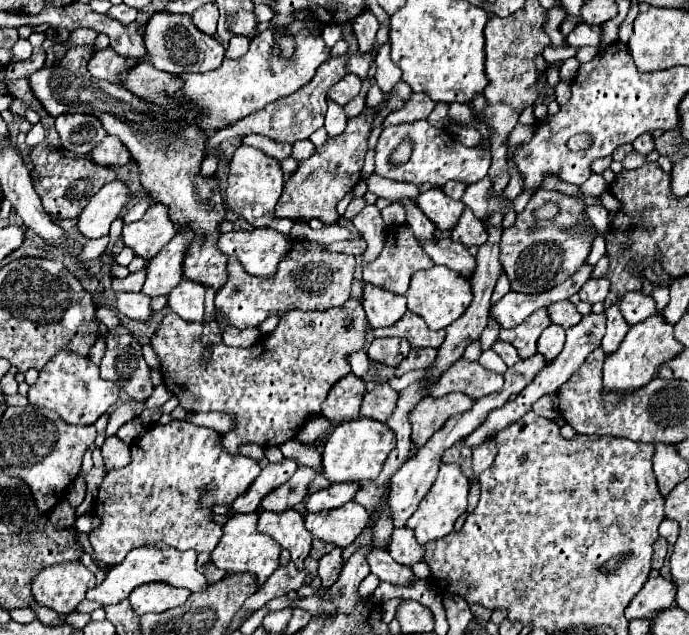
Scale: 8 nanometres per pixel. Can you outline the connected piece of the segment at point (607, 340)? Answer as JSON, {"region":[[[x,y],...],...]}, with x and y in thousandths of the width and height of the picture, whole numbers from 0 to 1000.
{"region":[[[896,471],[887,483],[881,483],[878,490],[878,499],[881,499],[881,521],[878,521],[878,531],[875,531],[875,553],[884,559],[887,553],[893,553],[898,546],[898,540],[904,537],[904,531],[910,528],[913,521],[913,509],[904,502],[901,490],[898,490],[898,477],[901,471]]]}

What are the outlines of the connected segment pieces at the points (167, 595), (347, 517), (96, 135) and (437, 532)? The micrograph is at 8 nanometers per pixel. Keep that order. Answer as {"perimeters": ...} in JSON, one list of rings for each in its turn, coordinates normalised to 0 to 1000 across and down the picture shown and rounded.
{"perimeters":[[[[210,918],[210,921],[202,921],[193,928],[193,934],[187,937],[187,950],[199,969],[208,969],[216,962],[234,965],[234,962],[242,962],[248,956],[266,953],[274,937],[277,937],[277,931],[257,928],[251,921]]],[[[515,789],[480,805],[446,808],[443,814],[443,830],[454,846],[492,861],[509,858],[527,836],[527,824],[533,824],[533,805]]],[[[91,178],[80,191],[80,203],[89,216],[91,235],[112,247],[123,247],[138,225],[152,216],[152,203],[138,181]]],[[[643,729],[637,735],[637,748],[628,761],[628,767],[623,770],[623,776],[614,783],[614,789],[608,792],[605,808],[599,808],[591,817],[591,830],[602,836],[602,849],[608,858],[617,858],[620,852],[631,852],[631,849],[643,849],[646,843],[652,843],[657,836],[657,824],[663,820],[663,814],[678,802],[678,776],[681,776],[681,754],[666,742],[666,735],[660,732],[649,732]]]]}

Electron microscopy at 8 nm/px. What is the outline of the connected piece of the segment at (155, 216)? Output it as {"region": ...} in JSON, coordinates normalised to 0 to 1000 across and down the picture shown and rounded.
{"region":[[[225,320],[213,335],[196,348],[179,354],[179,383],[205,402],[208,408],[222,408],[257,367],[257,354],[245,342],[245,329],[237,320]]]}

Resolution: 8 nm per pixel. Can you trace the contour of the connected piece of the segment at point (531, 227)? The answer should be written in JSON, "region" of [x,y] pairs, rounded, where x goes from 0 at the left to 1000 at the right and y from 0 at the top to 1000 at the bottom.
{"region":[[[785,294],[771,310],[771,317],[779,317],[779,313],[808,317],[814,326],[814,335],[803,348],[779,348],[768,342],[768,320],[765,320],[765,326],[750,339],[747,354],[730,361],[730,373],[724,386],[727,417],[739,436],[742,455],[756,458],[756,461],[785,461],[826,439],[852,411],[861,376],[864,376],[864,370],[858,370],[855,364],[840,364],[840,367],[826,364],[829,357],[840,351],[852,351],[852,357],[858,357],[858,348],[849,335],[852,323],[846,320],[843,310],[829,310],[814,301],[797,301]]]}

